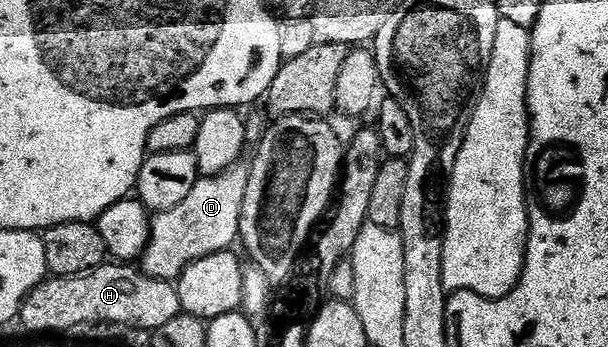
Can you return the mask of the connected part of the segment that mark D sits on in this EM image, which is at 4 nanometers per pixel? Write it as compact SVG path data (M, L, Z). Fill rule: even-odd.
M246 163L234 165L218 177L202 177L196 183L196 187L192 187L188 199L184 199L184 203L180 203L180 207L172 207L172 211L157 214L150 223L150 242L146 244L146 250L143 251L140 258L142 272L156 279L177 282L180 274L192 263L213 253L227 252L233 246L230 244L233 241L235 244L240 237L238 228L242 218L244 195L248 191L249 178L250 166Z

